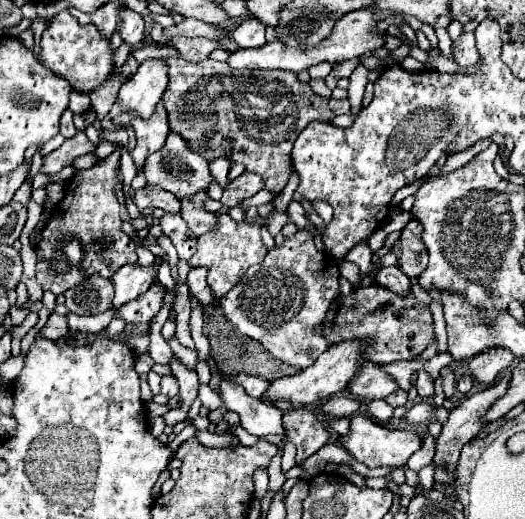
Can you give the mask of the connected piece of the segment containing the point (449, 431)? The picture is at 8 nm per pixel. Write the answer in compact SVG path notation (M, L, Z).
M508 376L502 378L496 386L468 396L464 402L460 402L454 410L450 410L448 420L442 424L442 432L436 440L436 454L434 454L434 466L442 466L446 472L454 472L458 466L460 450L466 442L476 438L476 434L482 430L484 422L480 416L490 408L490 404L504 396L508 386Z

